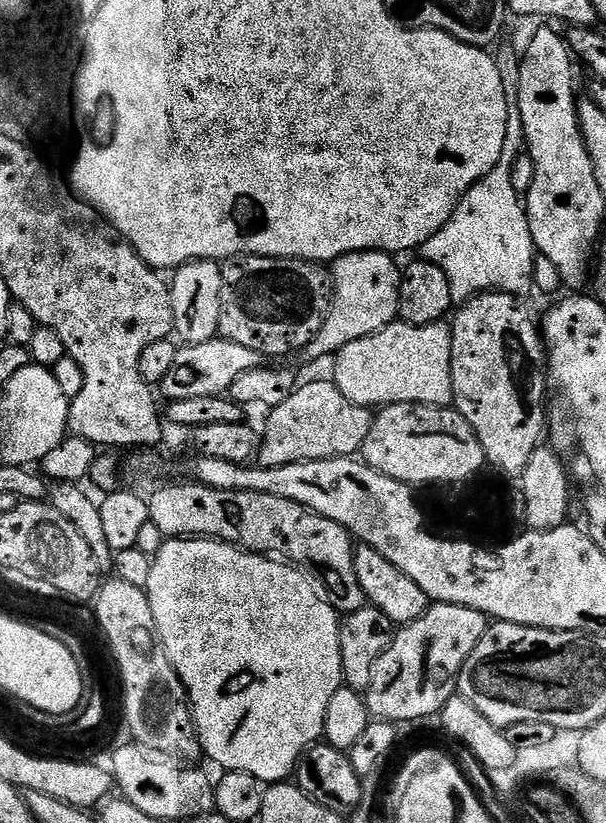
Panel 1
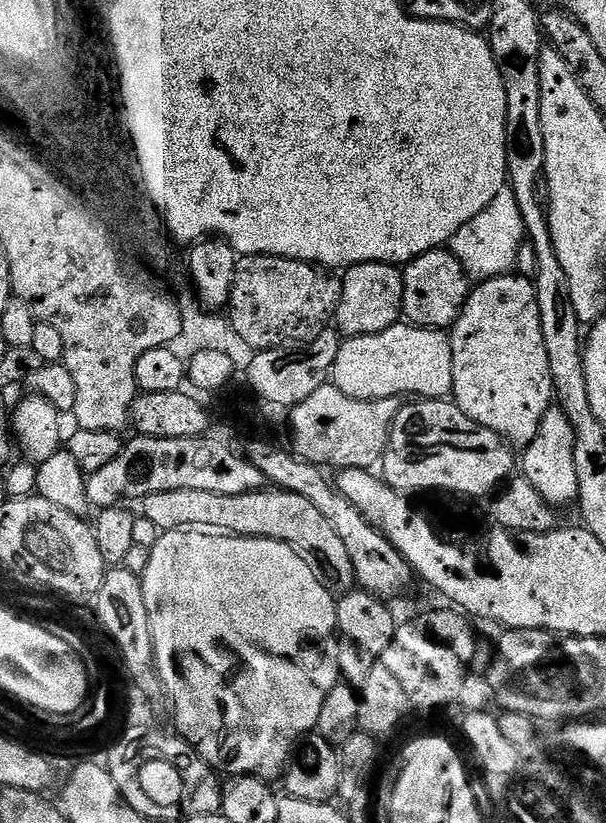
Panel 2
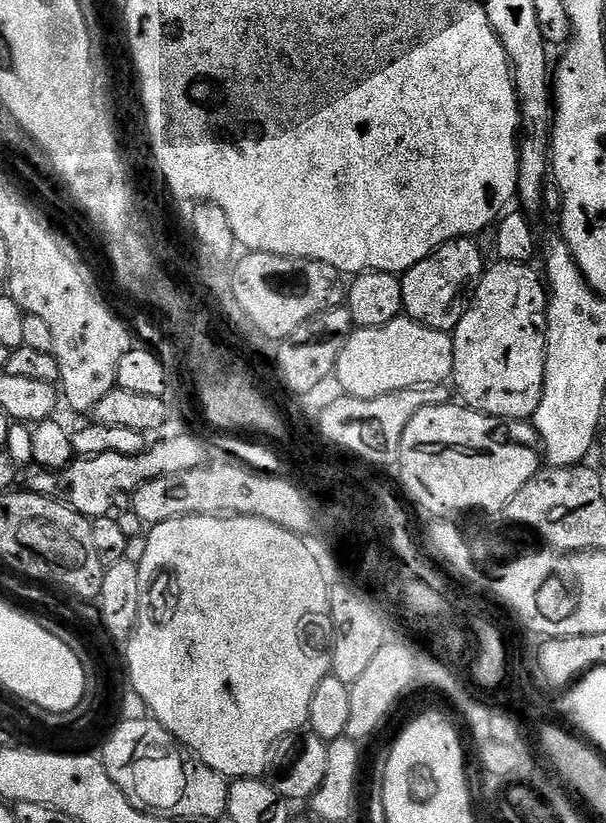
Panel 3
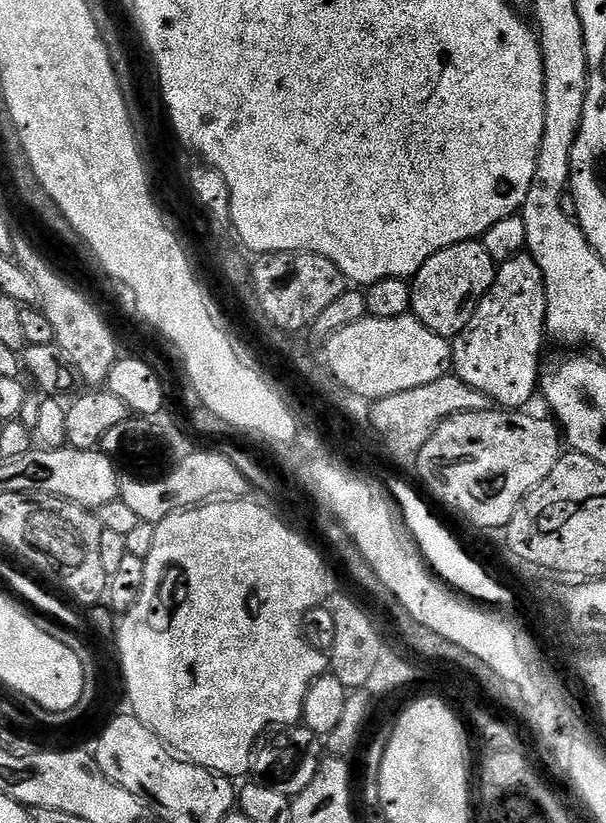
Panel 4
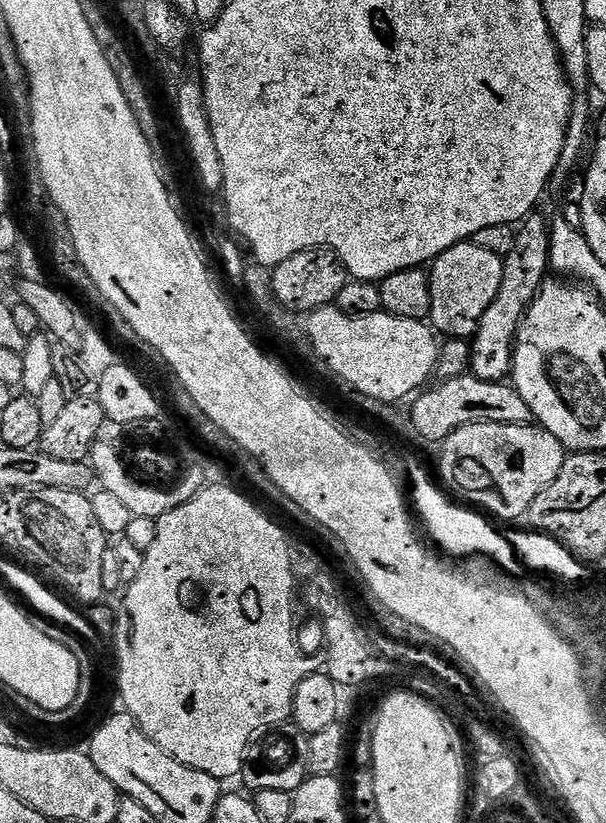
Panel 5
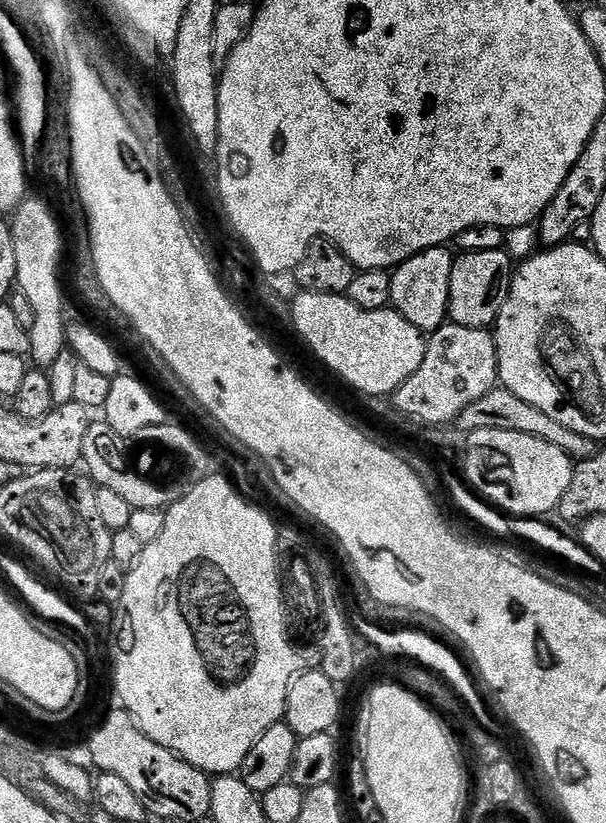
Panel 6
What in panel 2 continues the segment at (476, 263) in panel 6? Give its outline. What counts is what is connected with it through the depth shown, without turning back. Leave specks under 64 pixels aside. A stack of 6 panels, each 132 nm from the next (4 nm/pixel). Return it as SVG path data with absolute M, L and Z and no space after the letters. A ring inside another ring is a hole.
M447 247L435 248L403 265L402 271L404 274L403 319L418 328L451 329L468 301L470 291L470 277L462 262L458 262L456 255Z

